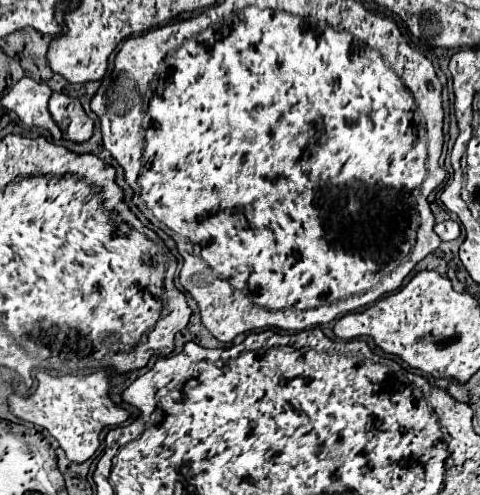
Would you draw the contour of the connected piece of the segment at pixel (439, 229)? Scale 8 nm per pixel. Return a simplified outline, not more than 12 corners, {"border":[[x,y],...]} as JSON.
{"border":[[444,220],[434,226],[442,240],[456,240],[460,224],[456,220]]}

